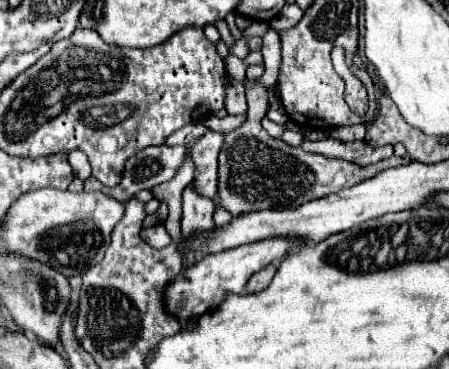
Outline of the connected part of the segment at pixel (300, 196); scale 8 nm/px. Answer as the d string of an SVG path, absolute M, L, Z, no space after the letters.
M246 83L246 99L248 99L246 121L238 129L226 135L218 167L220 203L226 205L226 209L232 215L262 211L262 209L298 207L314 197L322 197L344 187L358 185L360 181L366 181L388 167L410 163L408 157L392 155L390 159L384 159L380 163L360 167L344 159L330 159L318 153L308 153L302 147L292 147L282 139L270 137L260 125L262 117L256 117L256 115L266 115L268 111L268 91L258 83Z

